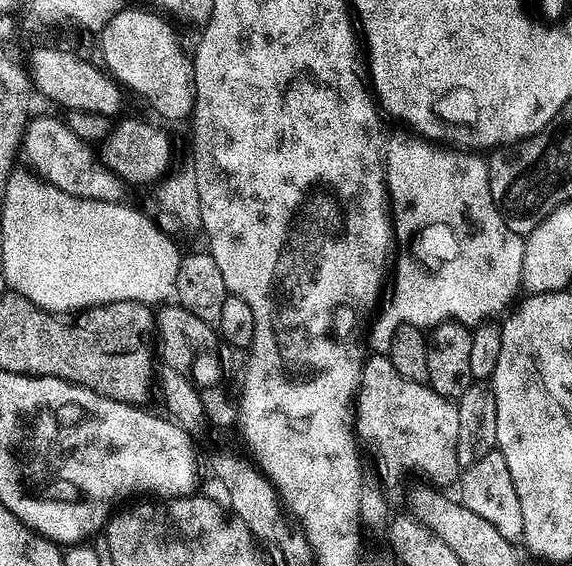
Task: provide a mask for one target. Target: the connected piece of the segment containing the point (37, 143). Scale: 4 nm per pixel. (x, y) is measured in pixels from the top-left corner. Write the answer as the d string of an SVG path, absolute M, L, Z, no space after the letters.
M31 117L26 124L26 135L22 137L21 153L27 158L29 165L39 177L52 183L60 192L68 192L68 196L80 196L88 200L101 202L121 202L124 195L124 183L116 172L109 169L96 153L91 143L80 140L76 132L59 118Z

